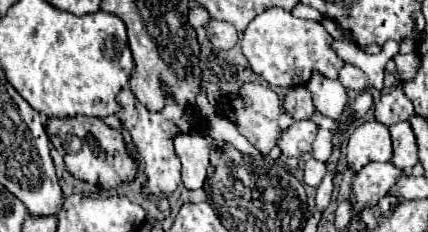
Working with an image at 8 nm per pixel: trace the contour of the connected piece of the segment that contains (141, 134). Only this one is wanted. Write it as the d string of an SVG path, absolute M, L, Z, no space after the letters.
M121 89L121 93L117 95L117 103L121 105L121 109L115 113L115 117L121 121L123 129L127 129L131 133L131 139L133 139L133 145L135 149L139 151L141 159L143 159L143 173L145 173L145 181L141 185L141 195L143 197L167 197L171 195L179 185L181 185L181 159L179 155L175 153L175 147L173 147L173 139L181 133L191 133L193 129L205 129L205 119L191 107L181 107L175 99L173 99L173 93L165 93L165 107L161 111L149 111L145 105L141 105L137 101L137 97L131 93L131 89Z

